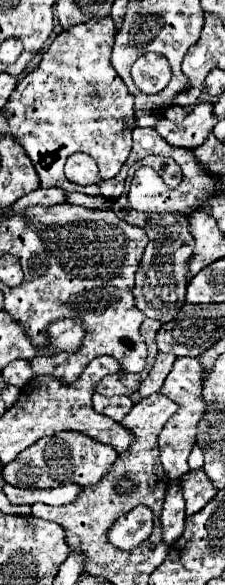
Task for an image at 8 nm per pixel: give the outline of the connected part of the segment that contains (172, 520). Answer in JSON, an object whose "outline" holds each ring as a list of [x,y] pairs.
{"outline":[[[170,482],[164,498],[164,510],[162,510],[162,530],[164,530],[164,542],[172,544],[178,540],[186,526],[186,512],[184,512],[184,498],[182,498],[182,486],[178,482]]]}

